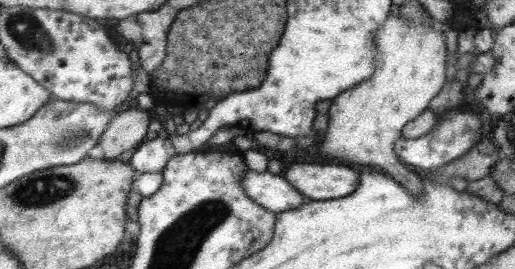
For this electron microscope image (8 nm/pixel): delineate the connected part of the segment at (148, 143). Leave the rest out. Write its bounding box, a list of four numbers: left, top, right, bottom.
[128,135,176,174]

